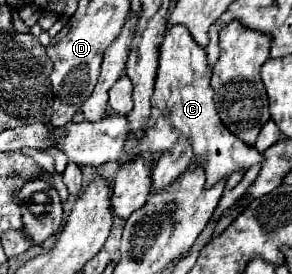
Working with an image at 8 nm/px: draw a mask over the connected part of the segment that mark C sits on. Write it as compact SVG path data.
M173 27L167 29L165 33L165 41L161 45L161 53L159 53L159 71L157 71L157 81L155 81L155 93L151 97L151 117L147 121L147 127L143 129L143 139L141 139L141 149L153 149L153 151L161 151L165 153L167 149L173 147L173 143L179 137L187 137L193 145L193 163L197 165L205 165L205 173L207 173L207 185L215 185L215 181L233 175L237 169L249 169L255 163L263 161L263 155L255 149L255 147L247 147L241 139L233 137L227 127L221 123L215 103L213 103L213 89L209 85L211 79L211 69L207 67L207 57L203 47L199 47L193 37L189 35L189 31L185 27Z

